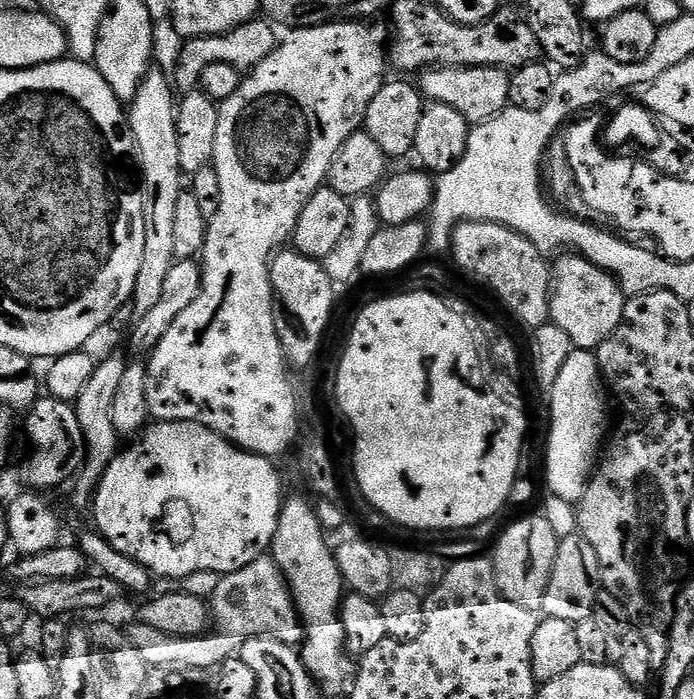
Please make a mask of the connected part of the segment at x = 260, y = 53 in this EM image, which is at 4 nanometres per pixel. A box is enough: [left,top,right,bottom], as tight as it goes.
[171,18,278,94]

